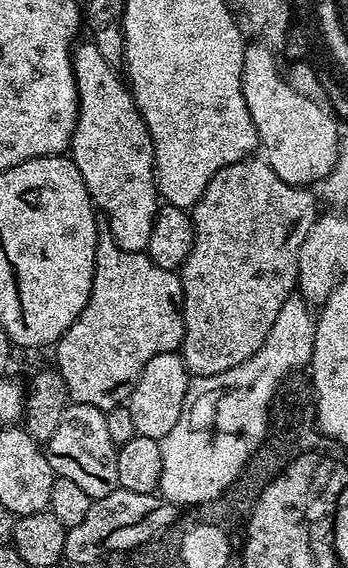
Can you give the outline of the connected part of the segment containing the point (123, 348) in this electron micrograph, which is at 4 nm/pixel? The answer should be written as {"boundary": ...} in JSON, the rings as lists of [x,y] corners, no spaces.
{"boundary":[[[103,214],[98,215],[95,278],[91,286],[91,298],[87,298],[83,314],[75,318],[75,322],[55,345],[55,367],[63,378],[70,401],[102,410],[124,405],[129,399],[130,389],[121,387],[136,382],[141,377],[143,366],[147,366],[147,362],[151,362],[155,354],[167,354],[180,349],[185,333],[181,306],[180,275],[171,270],[163,270],[163,266],[155,266],[155,262],[151,262],[145,252],[128,252],[120,248],[109,229],[109,219]]]}

